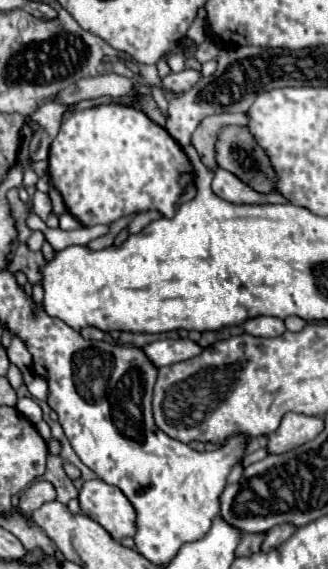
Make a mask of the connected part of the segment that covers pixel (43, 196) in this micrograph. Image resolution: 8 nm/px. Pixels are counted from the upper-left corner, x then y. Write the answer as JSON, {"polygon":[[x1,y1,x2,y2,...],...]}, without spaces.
{"polygon":[[41,191,35,193,35,197,33,197,33,211,35,211,43,221,47,219,47,215,51,213,51,199,49,199,47,193,41,193]]}

